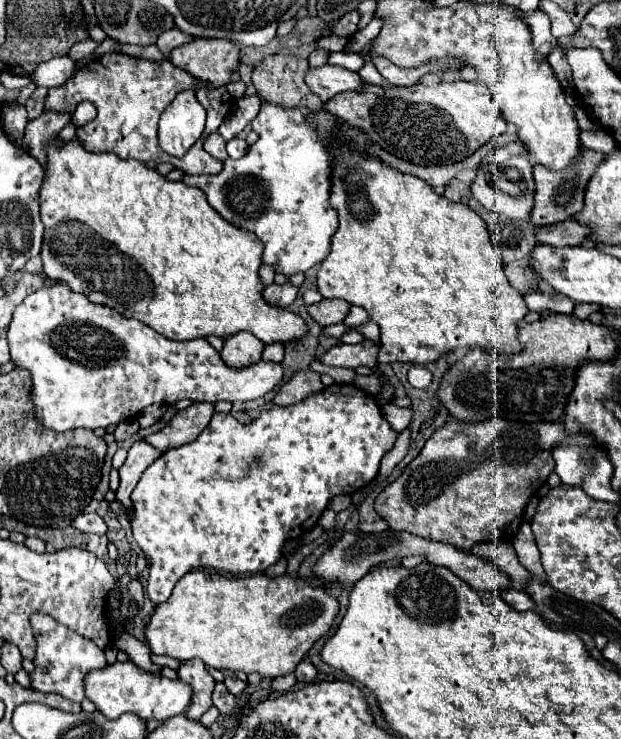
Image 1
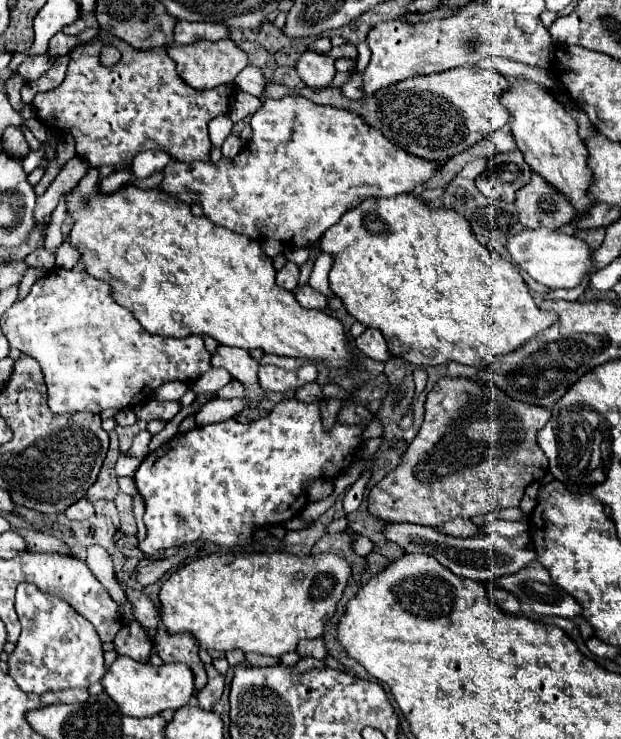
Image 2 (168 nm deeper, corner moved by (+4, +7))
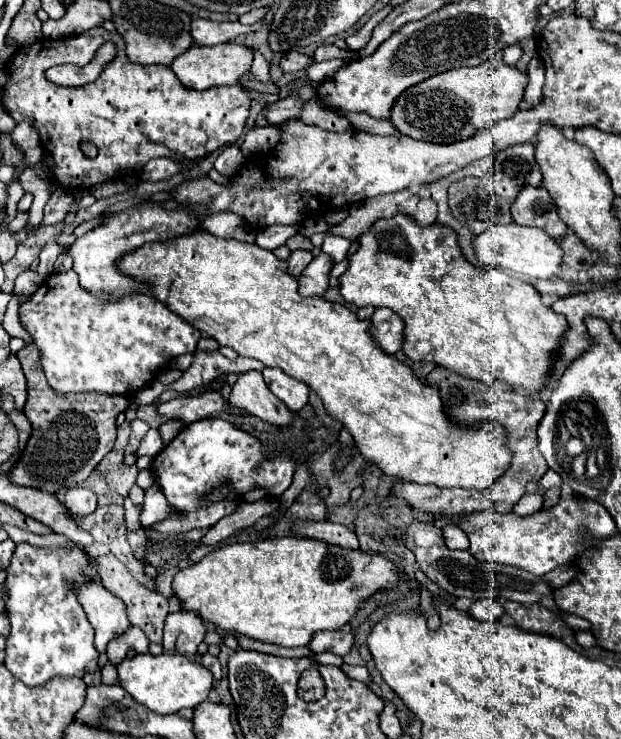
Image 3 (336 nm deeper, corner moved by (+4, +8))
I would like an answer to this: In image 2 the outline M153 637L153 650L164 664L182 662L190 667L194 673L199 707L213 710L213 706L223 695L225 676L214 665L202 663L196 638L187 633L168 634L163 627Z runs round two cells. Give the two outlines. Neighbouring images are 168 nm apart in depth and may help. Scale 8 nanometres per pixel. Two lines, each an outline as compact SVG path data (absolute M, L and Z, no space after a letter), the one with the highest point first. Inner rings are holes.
M165 628L153 636L153 650L159 655L164 664L182 662L194 673L195 687L200 692L207 683L205 665L199 657L199 646L192 634L168 634Z
M205 665L205 670L207 674L206 686L197 692L198 705L202 709L213 710L213 706L222 697L222 692L225 689L225 680L222 674L220 674L214 665Z

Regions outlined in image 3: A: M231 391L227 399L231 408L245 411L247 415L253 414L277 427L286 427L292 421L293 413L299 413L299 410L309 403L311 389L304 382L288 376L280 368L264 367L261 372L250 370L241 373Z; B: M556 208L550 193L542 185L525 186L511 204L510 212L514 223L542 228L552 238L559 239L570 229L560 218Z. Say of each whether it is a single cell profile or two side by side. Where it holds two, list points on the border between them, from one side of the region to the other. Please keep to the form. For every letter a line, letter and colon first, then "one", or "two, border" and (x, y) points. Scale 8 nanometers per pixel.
A: two, border (262, 371), (264, 384), (293, 412)
B: one

